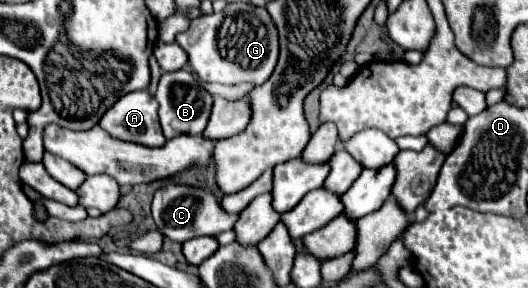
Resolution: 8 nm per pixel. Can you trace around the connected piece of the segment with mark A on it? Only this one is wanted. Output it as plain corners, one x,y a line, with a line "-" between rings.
147,90
129,92
105,112
99,126
113,138
123,142
135,142
149,148
165,144
165,136
157,118
157,100

